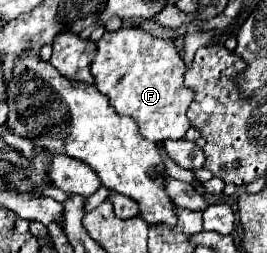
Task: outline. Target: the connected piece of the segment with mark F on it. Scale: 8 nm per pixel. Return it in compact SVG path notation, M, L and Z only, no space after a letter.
M139 28L105 32L97 42L91 74L97 90L109 96L115 112L131 116L141 126L141 134L151 142L179 140L187 132L189 120L185 112L193 100L193 92L183 84L185 66L173 42L155 38Z

